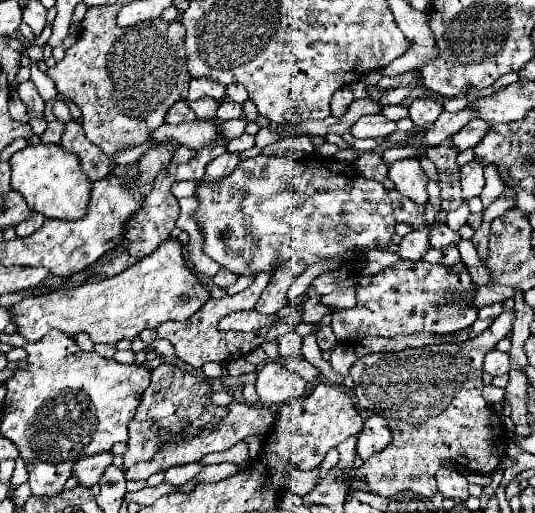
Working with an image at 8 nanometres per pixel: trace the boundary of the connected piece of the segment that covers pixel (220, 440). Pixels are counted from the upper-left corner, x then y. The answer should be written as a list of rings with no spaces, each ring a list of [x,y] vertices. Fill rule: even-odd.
[[[229,403],[227,405],[227,415],[211,429],[199,429],[197,435],[193,437],[183,437],[181,441],[169,441],[169,443],[163,443],[157,453],[153,455],[153,459],[149,461],[141,461],[141,463],[135,463],[133,467],[127,469],[127,479],[147,479],[149,475],[153,473],[161,473],[161,471],[167,471],[171,467],[177,467],[177,465],[185,465],[185,463],[193,463],[193,461],[201,461],[205,455],[209,453],[215,453],[215,451],[225,451],[229,447],[233,447],[237,441],[249,437],[249,435],[265,435],[269,429],[271,429],[271,423],[273,423],[273,411],[271,409],[265,409],[265,407],[253,407],[253,405],[245,405],[245,403]]]

